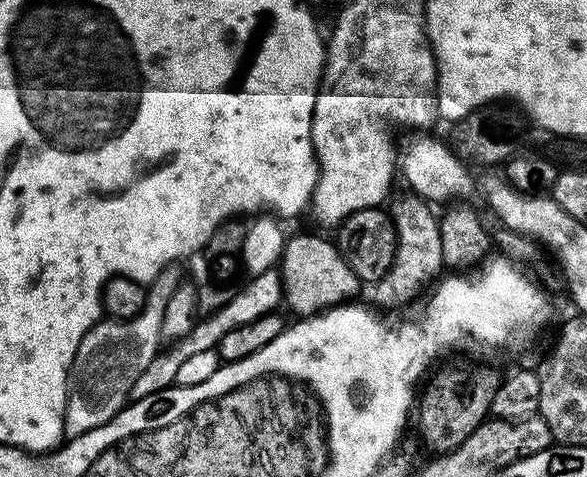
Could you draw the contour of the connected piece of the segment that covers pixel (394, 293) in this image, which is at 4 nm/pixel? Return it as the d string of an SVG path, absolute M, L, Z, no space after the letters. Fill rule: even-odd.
M408 196L399 197L395 202L392 200L391 207L389 205L390 219L395 225L398 245L391 269L381 282L384 295L399 305L413 300L422 291L423 285L430 286L440 276L439 269L444 268L439 217L434 213L436 210L423 198Z

